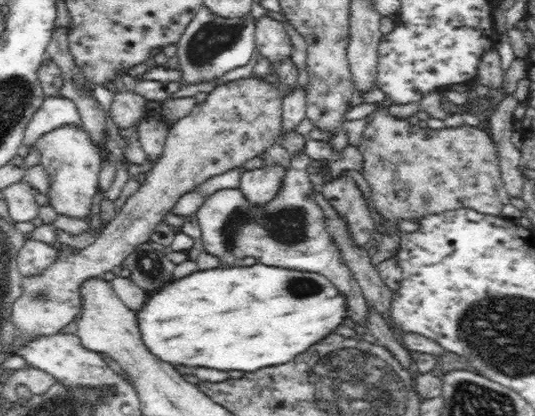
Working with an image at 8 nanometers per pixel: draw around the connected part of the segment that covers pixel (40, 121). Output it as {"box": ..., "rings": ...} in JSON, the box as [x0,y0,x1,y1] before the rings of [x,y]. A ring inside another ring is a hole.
{"box":[23,96,82,147],"rings":[[[46,96],[43,104],[40,104],[27,123],[23,142],[27,147],[33,146],[39,136],[63,125],[82,128],[81,117],[78,115],[75,103],[63,97]]]}

